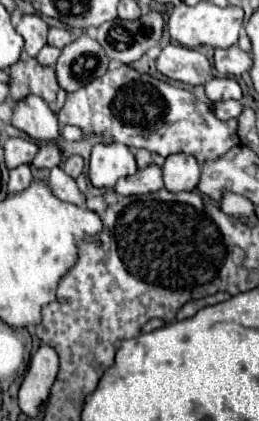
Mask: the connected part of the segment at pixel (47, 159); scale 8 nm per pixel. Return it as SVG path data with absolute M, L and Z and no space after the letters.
M47 142L47 144L41 144L41 148L39 148L39 152L31 164L35 168L53 168L59 164L59 160L61 160L59 148L53 142Z

